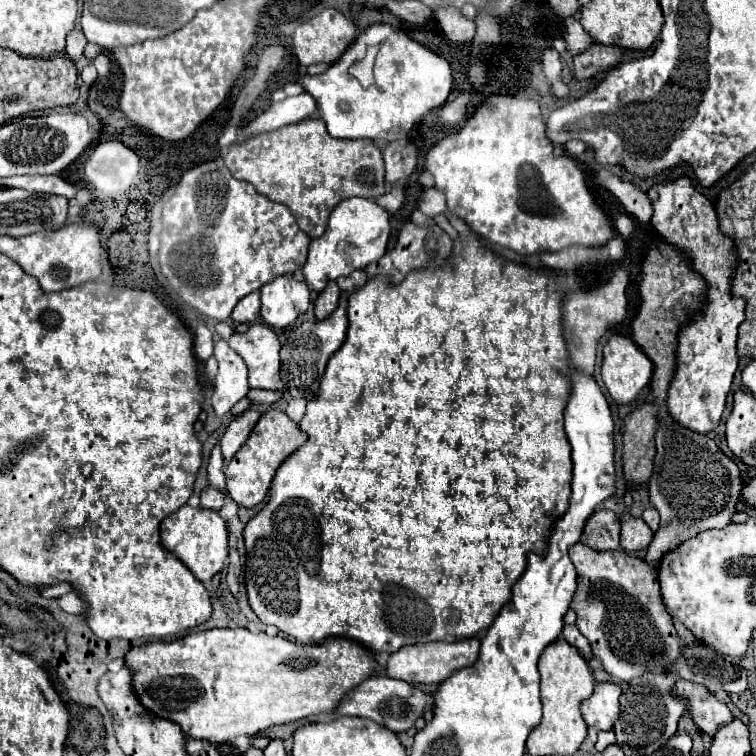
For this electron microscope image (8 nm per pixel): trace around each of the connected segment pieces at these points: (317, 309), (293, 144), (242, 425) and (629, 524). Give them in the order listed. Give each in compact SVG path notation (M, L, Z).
M332 281L326 285L326 289L318 295L316 303L314 303L314 313L316 313L316 319L326 319L330 313L334 313L334 309L338 307L338 301L340 301L340 289L338 285Z
M304 119L296 125L286 125L284 129L276 129L272 133L250 137L246 143L240 143L240 145L236 143L226 151L224 163L236 179L252 183L260 195L268 197L270 201L286 205L296 217L298 227L310 239L316 239L324 233L326 223L328 223L328 213L332 213L332 209L342 199L348 199L348 197L376 199L386 193L382 151L372 141L366 141L366 139L352 141L352 139L330 137L322 119Z
M252 407L248 411L244 411L242 415L234 417L234 421L228 425L228 429L226 429L226 433L224 433L222 441L220 441L222 455L224 455L224 463L228 463L234 457L234 453L242 447L244 439L250 435L250 431L258 423L260 415L262 413L256 407Z
M630 517L622 521L622 531L620 531L620 547L628 553L640 553L644 551L650 541L652 541L652 531L648 525L644 525L642 519Z

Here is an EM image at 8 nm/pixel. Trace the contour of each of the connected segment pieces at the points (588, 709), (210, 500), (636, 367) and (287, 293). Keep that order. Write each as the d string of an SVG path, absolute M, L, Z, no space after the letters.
M608 681L606 683L596 683L594 693L580 703L580 713L582 713L582 717L584 717L586 725L588 725L588 739L592 743L596 743L596 733L598 731L612 729L612 721L616 721L616 717L620 713L620 703L618 703L620 693L622 691L620 691L620 687L616 683L608 683Z
M208 485L208 487L202 491L202 495L200 495L200 507L218 511L222 505L224 505L224 493L222 493L220 489Z
M612 335L604 345L602 381L616 403L630 403L652 379L652 361L626 335Z
M280 275L260 289L262 317L270 327L282 329L310 305L310 287L292 275Z

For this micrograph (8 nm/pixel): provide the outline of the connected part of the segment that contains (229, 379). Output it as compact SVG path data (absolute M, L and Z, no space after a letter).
M224 339L216 341L214 355L218 359L218 375L214 379L212 405L216 415L222 417L232 409L234 403L246 397L250 389L248 369L246 369L246 363L238 357L236 351L230 349L230 345Z

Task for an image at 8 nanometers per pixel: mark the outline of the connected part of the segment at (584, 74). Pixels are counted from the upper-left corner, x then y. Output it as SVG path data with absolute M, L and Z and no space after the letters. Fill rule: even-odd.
M594 43L586 53L574 57L576 65L574 65L572 75L578 81L586 81L586 79L592 79L594 75L598 75L600 71L614 67L620 61L622 61L622 49Z

